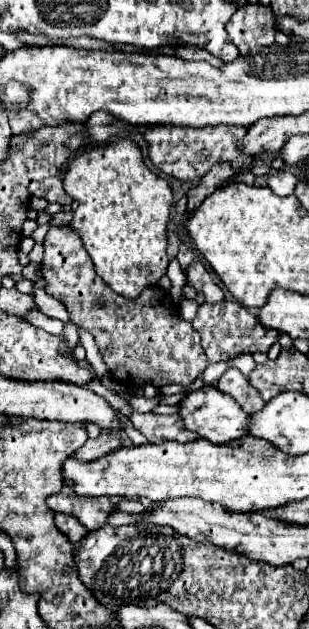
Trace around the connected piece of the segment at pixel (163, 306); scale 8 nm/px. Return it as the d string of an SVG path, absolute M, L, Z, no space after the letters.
M51 227L43 241L45 257L41 261L41 275L47 281L45 291L59 299L71 321L89 331L103 355L109 375L125 387L163 387L177 383L189 387L199 373L209 365L199 333L185 321L171 297L159 287L149 287L139 299L129 301L113 293L105 281L95 273L91 257L83 249L79 235L69 227Z

